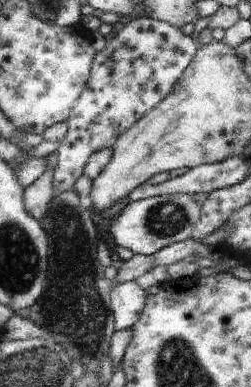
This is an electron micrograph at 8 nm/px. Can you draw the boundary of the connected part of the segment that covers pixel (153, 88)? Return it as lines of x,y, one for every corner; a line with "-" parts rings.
145,16
134,18
115,35
108,47
98,53
98,59
94,59
89,86
67,122
69,131
56,151
59,163
54,188
73,190
78,179
85,175
93,154
114,148
126,131
173,94
199,50
198,43
179,28

